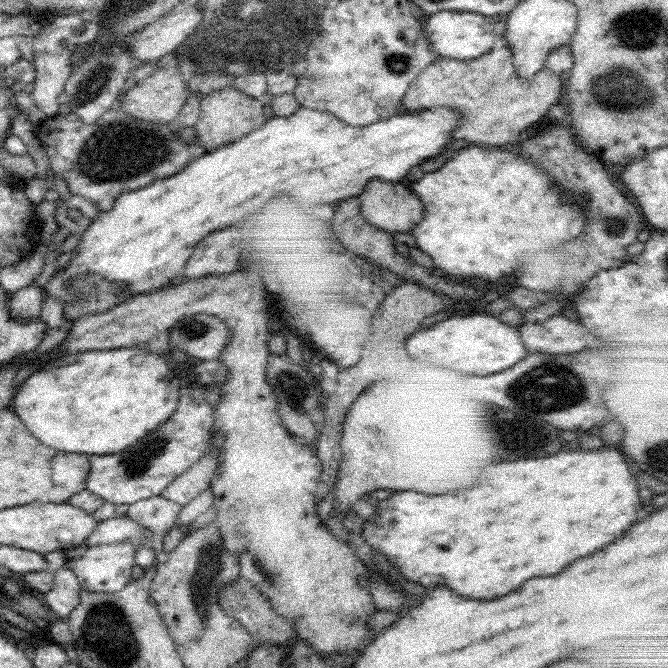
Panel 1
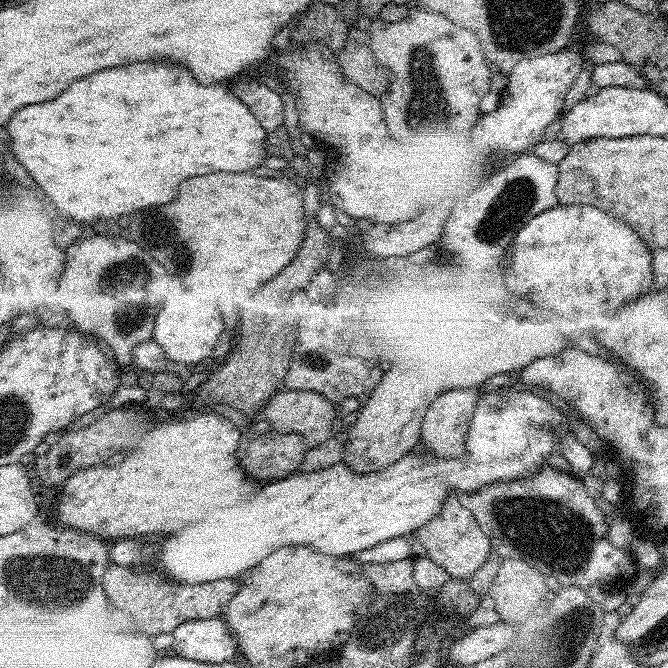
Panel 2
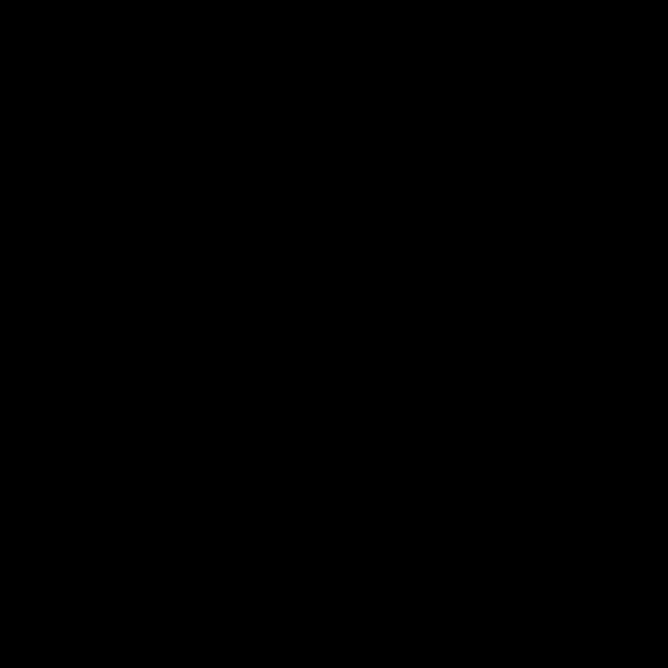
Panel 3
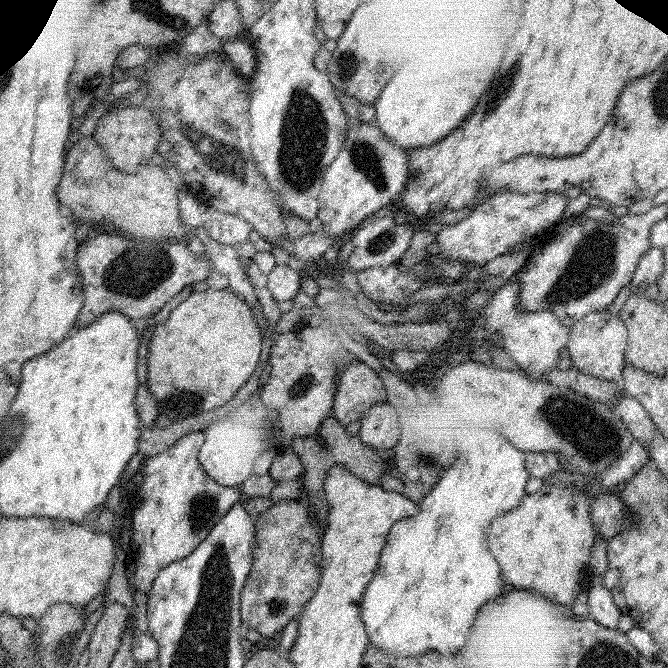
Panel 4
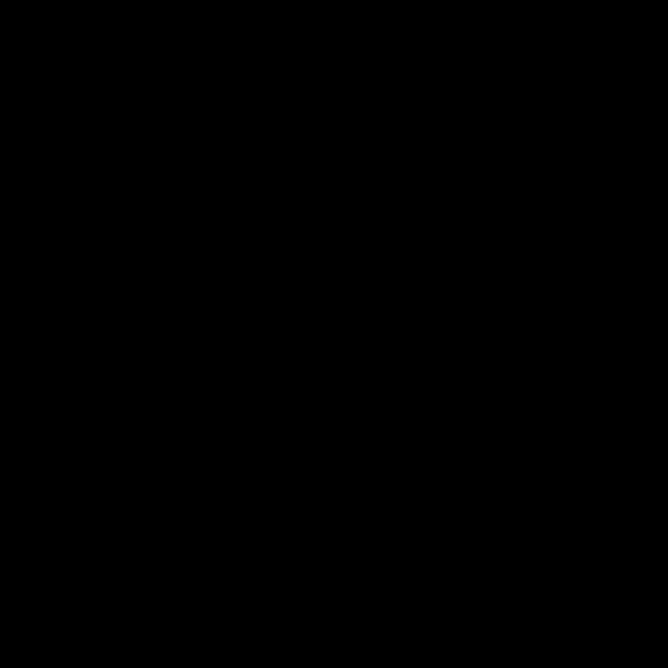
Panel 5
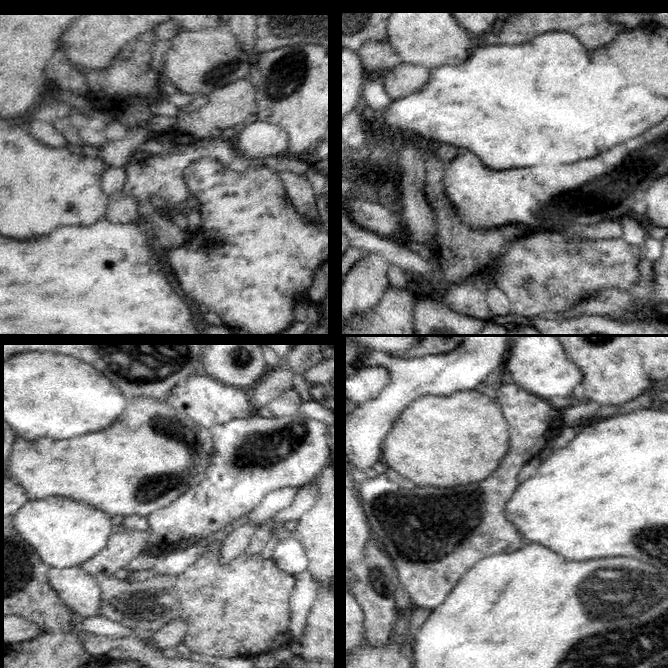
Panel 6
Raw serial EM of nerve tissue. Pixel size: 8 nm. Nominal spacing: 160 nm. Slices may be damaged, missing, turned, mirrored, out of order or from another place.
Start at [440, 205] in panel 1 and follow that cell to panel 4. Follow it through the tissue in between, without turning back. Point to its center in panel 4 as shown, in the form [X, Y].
[328, 648]

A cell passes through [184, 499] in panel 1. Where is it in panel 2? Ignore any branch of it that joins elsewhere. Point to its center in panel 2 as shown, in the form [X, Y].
[395, 239]

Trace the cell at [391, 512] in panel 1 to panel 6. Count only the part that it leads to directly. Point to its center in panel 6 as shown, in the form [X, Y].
[667, 490]

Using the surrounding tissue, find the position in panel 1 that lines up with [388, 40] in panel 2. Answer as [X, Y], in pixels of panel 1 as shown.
[238, 645]

